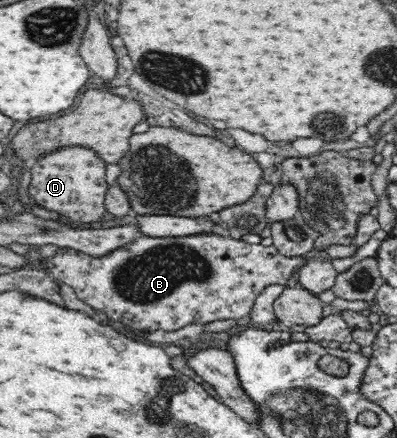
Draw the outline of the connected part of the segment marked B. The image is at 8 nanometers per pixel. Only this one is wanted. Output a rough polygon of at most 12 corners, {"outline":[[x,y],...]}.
{"outline":[[235,234],[71,247],[49,274],[147,333],[238,321],[309,262]]}

